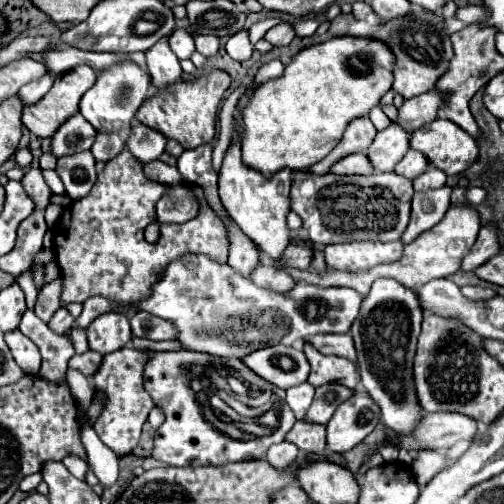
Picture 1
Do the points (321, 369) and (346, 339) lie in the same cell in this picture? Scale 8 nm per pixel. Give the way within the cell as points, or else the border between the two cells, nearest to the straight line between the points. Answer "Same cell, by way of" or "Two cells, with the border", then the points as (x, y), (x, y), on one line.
Two cells, with the border (307, 340), (308, 342), (311, 342), (322, 354), (341, 356), (347, 358), (350, 362), (353, 362), (355, 365), (357, 365)

